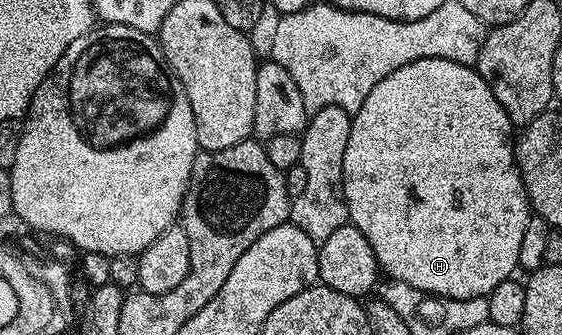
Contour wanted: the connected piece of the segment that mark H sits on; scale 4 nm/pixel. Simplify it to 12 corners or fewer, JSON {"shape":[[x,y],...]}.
{"shape":[[427,58],[352,115],[344,202],[376,263],[465,302],[530,217],[483,76]]}

